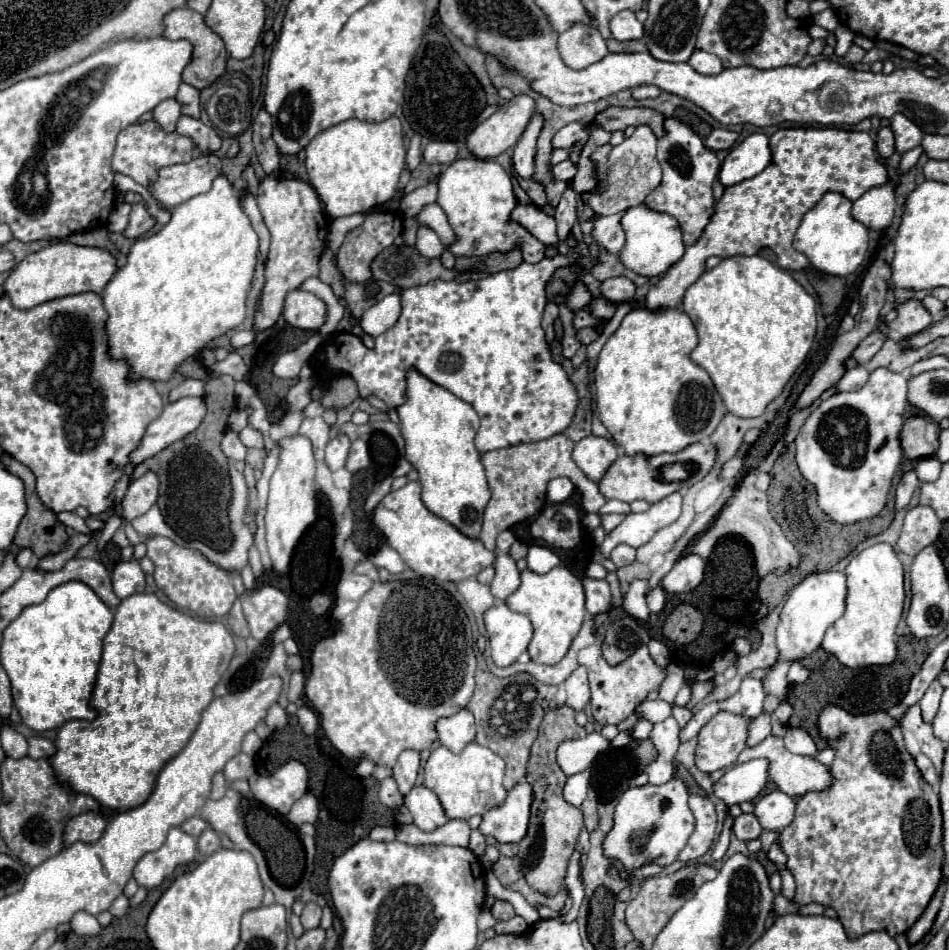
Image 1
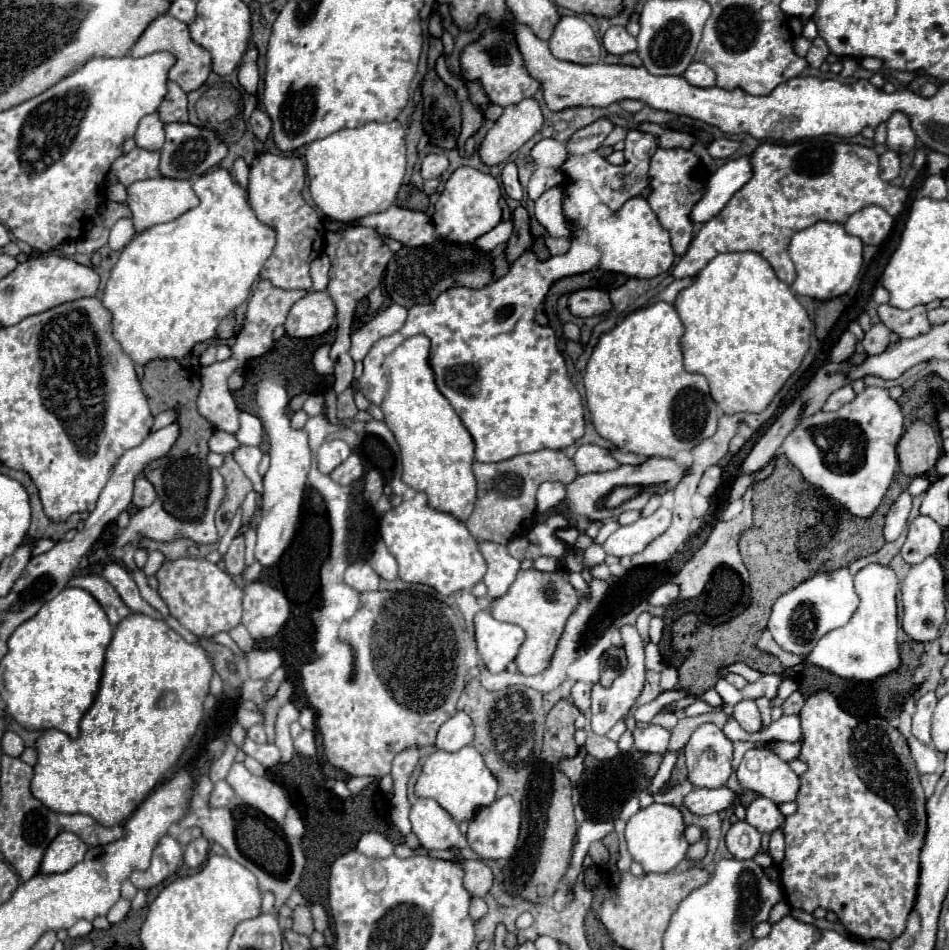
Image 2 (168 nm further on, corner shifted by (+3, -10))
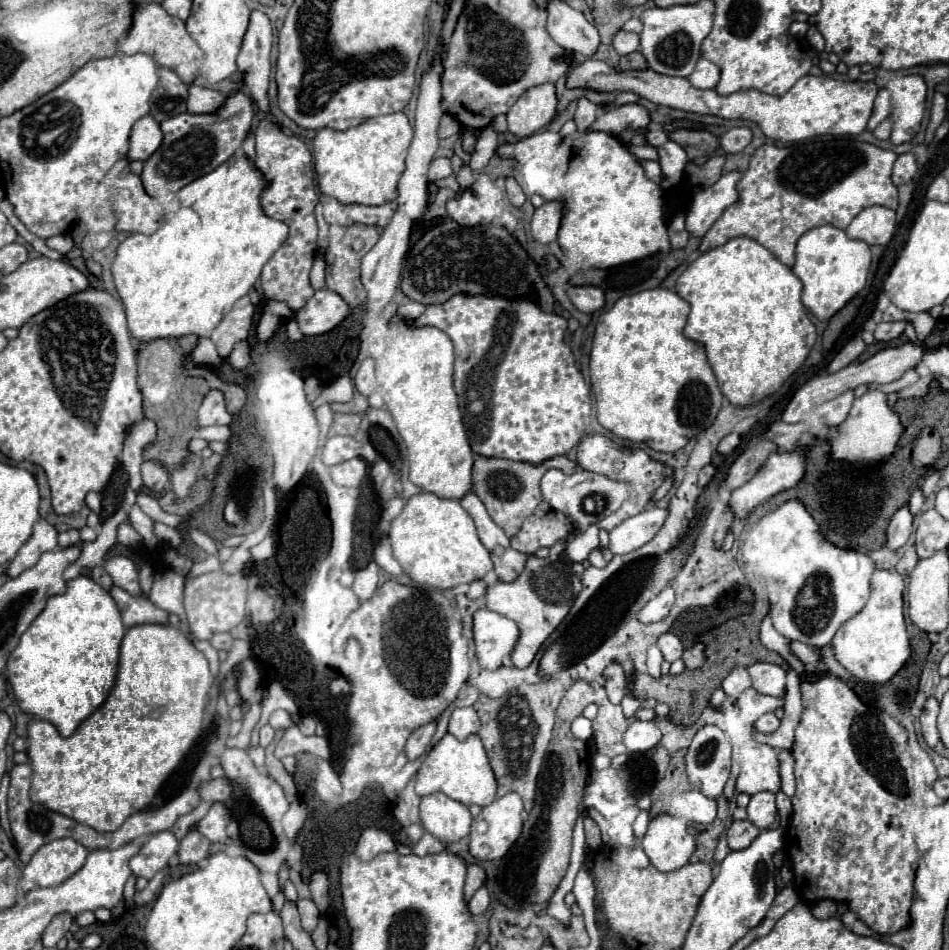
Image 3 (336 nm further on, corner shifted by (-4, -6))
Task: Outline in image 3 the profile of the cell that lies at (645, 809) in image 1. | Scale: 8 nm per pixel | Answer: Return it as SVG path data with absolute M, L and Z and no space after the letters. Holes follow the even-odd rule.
M661 814L657 818L653 818L649 822L649 830L645 834L645 838L641 840L641 846L645 850L645 854L649 856L651 864L661 870L661 872L671 872L671 870L679 870L683 868L689 858L693 856L695 852L695 836L689 834L687 830L687 824L681 822L679 818L675 816L669 816L669 814Z

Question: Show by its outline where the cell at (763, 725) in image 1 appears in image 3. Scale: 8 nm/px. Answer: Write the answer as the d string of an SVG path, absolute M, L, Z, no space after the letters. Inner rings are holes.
M757 662L747 668L753 688L761 694L785 694L785 670L777 664Z

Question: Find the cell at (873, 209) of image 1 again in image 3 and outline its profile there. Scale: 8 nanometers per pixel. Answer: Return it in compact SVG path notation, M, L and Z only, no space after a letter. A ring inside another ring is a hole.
M869 206L847 226L845 234L867 244L887 244L895 232L895 212L885 206Z

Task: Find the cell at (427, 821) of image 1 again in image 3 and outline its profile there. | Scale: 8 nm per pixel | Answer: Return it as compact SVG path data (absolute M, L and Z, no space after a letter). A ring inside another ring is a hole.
M443 792L421 798L419 806L423 828L441 842L457 842L469 836L471 812L465 804L451 800Z

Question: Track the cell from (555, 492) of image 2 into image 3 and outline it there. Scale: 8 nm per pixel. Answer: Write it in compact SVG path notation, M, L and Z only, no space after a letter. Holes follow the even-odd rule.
M551 468L551 470L547 470L547 472L543 474L543 478L541 478L541 490L543 490L545 500L551 496L553 488L563 482L563 478L565 478L565 474L563 474L561 470L555 470L555 468Z

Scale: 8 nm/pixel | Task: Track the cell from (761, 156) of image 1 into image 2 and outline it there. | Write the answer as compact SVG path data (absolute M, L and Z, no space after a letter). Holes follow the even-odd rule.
M740 156L722 164L710 178L702 200L694 206L690 218L694 222L706 222L716 216L726 202L752 178L750 156Z

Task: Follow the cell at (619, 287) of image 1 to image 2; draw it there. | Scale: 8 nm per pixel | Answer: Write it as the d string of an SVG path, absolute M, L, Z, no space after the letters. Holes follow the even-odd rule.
M586 288L586 290L576 290L570 296L568 308L574 316L582 316L582 318L600 316L600 314L612 310L612 300L610 300L608 292L604 292L604 290Z

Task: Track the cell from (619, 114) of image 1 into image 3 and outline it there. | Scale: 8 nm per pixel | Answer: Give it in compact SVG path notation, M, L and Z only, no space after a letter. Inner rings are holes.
M677 130L669 134L669 138L683 146L691 160L699 156L711 156L719 148L719 140L707 130Z

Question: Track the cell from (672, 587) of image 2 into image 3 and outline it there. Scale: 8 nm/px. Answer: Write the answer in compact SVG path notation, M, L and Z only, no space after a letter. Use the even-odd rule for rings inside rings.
M665 588L659 596L655 596L651 602L647 602L647 604L641 608L641 612L637 614L639 622L643 622L643 624L651 624L651 622L659 622L659 620L663 620L663 618L669 614L673 602L675 602L675 594L673 594L673 590L671 590L671 588Z

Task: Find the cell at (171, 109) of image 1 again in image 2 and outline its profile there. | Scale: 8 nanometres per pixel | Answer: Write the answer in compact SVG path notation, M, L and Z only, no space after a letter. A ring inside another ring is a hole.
M154 112L154 114L148 114L140 120L138 124L138 130L134 134L134 140L136 140L136 146L140 148L146 148L146 150L160 150L164 146L164 122L160 122L160 116Z

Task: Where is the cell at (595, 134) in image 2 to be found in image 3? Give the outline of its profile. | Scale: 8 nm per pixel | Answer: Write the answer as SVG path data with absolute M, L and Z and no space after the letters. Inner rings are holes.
M635 102L635 104L625 104L625 106L611 108L607 112L601 112L589 130L601 130L615 136L625 128L631 128L631 130L647 128L649 122L651 122L649 110Z

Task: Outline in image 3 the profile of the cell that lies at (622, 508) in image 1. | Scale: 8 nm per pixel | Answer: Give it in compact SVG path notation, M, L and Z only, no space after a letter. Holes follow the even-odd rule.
M589 526L583 534L577 534L577 536L569 542L569 546L567 546L567 550L565 550L567 556L569 556L573 562L583 562L583 560L587 560L589 552L599 546L597 532L599 532L597 526Z

